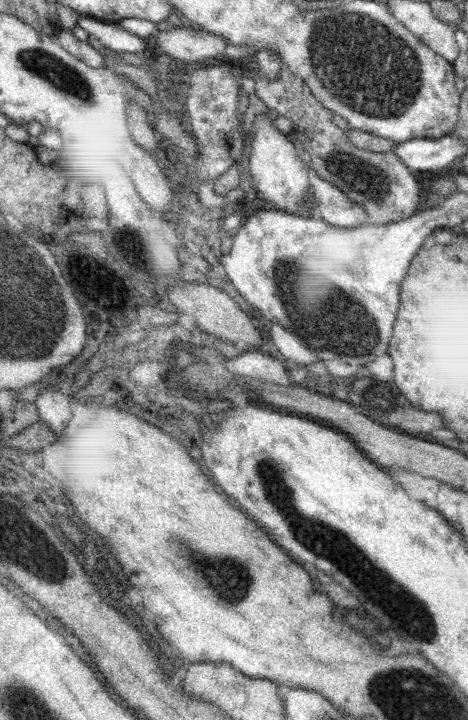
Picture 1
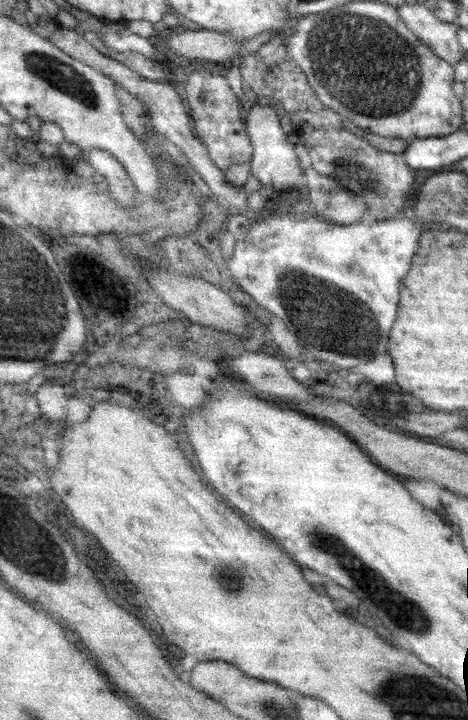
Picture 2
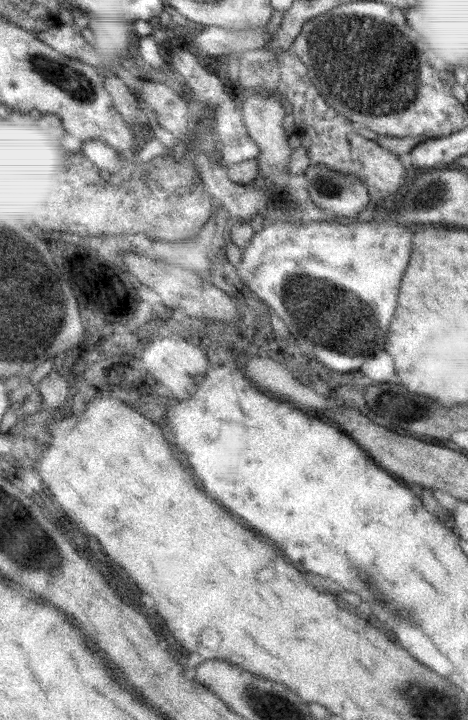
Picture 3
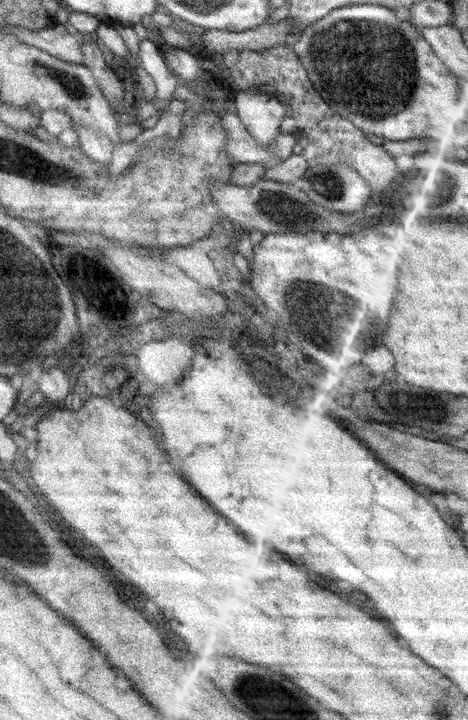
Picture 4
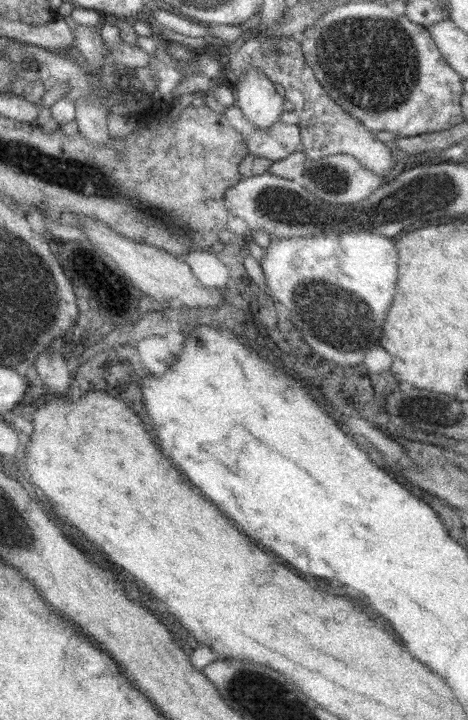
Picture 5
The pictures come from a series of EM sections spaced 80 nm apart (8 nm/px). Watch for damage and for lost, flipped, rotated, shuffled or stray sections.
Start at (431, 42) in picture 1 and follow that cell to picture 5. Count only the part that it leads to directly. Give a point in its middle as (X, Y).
(455, 47)

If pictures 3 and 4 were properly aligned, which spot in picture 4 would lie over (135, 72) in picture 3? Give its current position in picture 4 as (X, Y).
(133, 76)

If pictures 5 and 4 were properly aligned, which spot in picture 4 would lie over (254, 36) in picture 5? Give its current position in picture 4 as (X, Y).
(252, 40)

